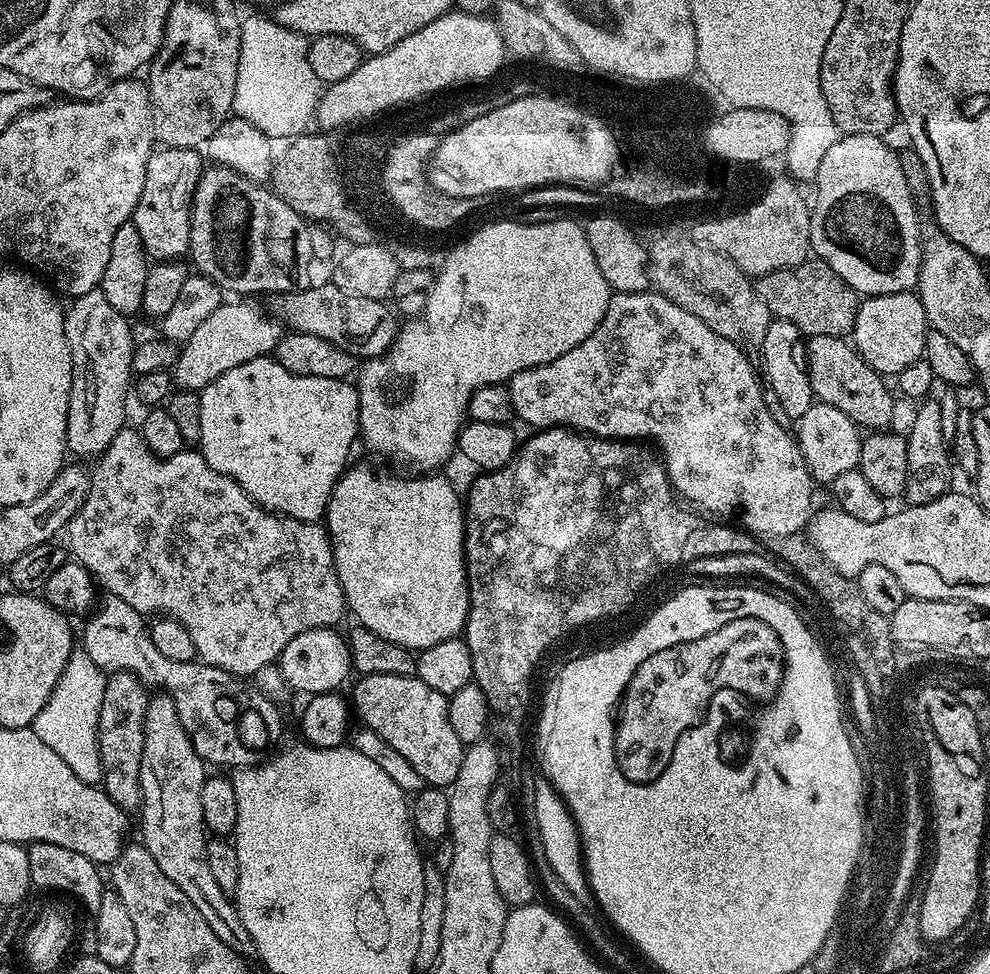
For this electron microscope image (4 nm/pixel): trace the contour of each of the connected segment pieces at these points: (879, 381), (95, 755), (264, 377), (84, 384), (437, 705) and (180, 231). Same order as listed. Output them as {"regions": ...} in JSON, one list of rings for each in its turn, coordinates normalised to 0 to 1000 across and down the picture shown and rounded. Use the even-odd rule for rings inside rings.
{"regions":[[[[822,345],[815,350],[814,361],[815,357],[816,387],[820,406],[827,414],[842,417],[842,421],[851,421],[851,425],[858,427],[873,441],[893,441],[900,436],[897,434],[901,431],[902,399],[893,395],[894,387],[883,381],[856,348],[846,345]]],[[[84,667],[74,668],[59,704],[51,713],[46,725],[38,733],[34,749],[81,801],[100,802],[103,798],[101,763],[99,762],[99,729],[103,725],[106,691],[91,678]]],[[[274,364],[262,366],[253,372],[244,372],[244,376],[236,376],[236,380],[228,380],[228,384],[216,388],[216,392],[212,392],[212,396],[203,398],[201,401],[204,413],[204,421],[202,422],[204,425],[204,446],[202,447],[200,463],[208,470],[208,474],[212,478],[216,478],[216,483],[238,493],[240,499],[244,499],[244,503],[248,503],[251,510],[258,517],[266,520],[270,526],[277,526],[281,530],[292,530],[298,534],[322,535],[330,527],[331,512],[340,493],[353,479],[352,463],[355,462],[359,452],[361,455],[364,443],[364,405],[359,393],[352,393],[356,392],[351,389],[313,388],[312,386],[293,384],[293,380],[286,378]]],[[[103,299],[88,300],[82,304],[76,305],[72,309],[73,313],[68,313],[65,316],[65,338],[67,339],[67,351],[71,355],[71,368],[73,369],[73,399],[69,406],[69,432],[67,433],[67,454],[69,455],[68,463],[73,464],[74,469],[85,470],[81,468],[93,468],[92,470],[100,469],[102,466],[109,463],[111,454],[115,454],[115,446],[119,446],[121,440],[126,438],[127,431],[125,426],[129,423],[129,407],[131,411],[131,399],[135,394],[135,383],[132,376],[132,368],[135,356],[135,348],[133,349],[133,337],[130,325],[124,324],[119,318],[115,318],[115,314],[111,314],[111,310],[107,307],[107,302]]],[[[402,692],[365,693],[364,699],[356,706],[354,727],[357,732],[364,734],[364,739],[384,760],[389,760],[422,796],[428,800],[429,806],[452,810],[463,799],[463,791],[469,781],[470,764],[459,754],[455,745],[453,732],[453,716],[442,713],[435,704],[430,704],[420,694],[403,694]]],[[[159,151],[147,170],[147,187],[143,191],[143,199],[139,203],[139,211],[133,217],[133,229],[139,234],[143,253],[151,264],[158,269],[182,267],[191,262],[192,227],[194,226],[194,204],[196,195],[202,186],[202,178],[206,176],[207,165],[202,165],[203,157],[197,152]]]]}

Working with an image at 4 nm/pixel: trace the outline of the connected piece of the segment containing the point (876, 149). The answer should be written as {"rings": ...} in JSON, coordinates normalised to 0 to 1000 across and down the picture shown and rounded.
{"rings":[[[879,138],[849,139],[848,143],[842,146],[842,150],[838,150],[838,154],[834,154],[834,162],[830,162],[830,170],[826,170],[826,179],[822,186],[824,206],[819,206],[818,209],[818,248],[820,249],[819,258],[822,260],[823,266],[827,267],[831,274],[842,277],[842,281],[846,281],[846,285],[851,285],[851,290],[858,292],[866,302],[873,306],[894,304],[904,300],[920,300],[929,291],[931,232],[929,228],[925,228],[925,211],[923,209],[925,207],[921,195],[917,191],[917,184],[913,179],[913,174],[909,171],[908,159],[904,155],[901,157],[892,148],[893,146],[890,141],[880,140]]]}

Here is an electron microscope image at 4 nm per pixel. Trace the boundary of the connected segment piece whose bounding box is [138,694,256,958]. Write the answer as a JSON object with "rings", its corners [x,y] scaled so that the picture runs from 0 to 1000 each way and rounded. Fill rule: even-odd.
{"rings":[[[158,713],[149,720],[143,766],[141,806],[143,819],[139,831],[141,854],[146,873],[160,885],[160,893],[200,930],[200,938],[208,943],[212,955],[228,967],[241,982],[259,982],[259,972],[244,951],[235,921],[220,910],[216,896],[208,886],[208,869],[212,858],[204,840],[204,807],[208,800],[206,779],[196,770],[193,758],[182,740],[176,721],[168,713]]]}

